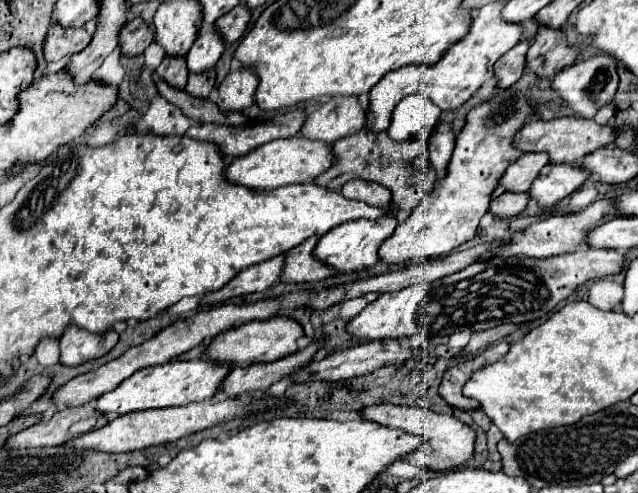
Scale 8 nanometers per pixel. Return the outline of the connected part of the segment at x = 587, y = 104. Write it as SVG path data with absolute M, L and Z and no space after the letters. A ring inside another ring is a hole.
M596 54L586 60L578 60L572 66L566 66L554 76L554 88L562 94L566 106L582 118L594 118L594 114L612 102L618 88L618 66L612 56Z

